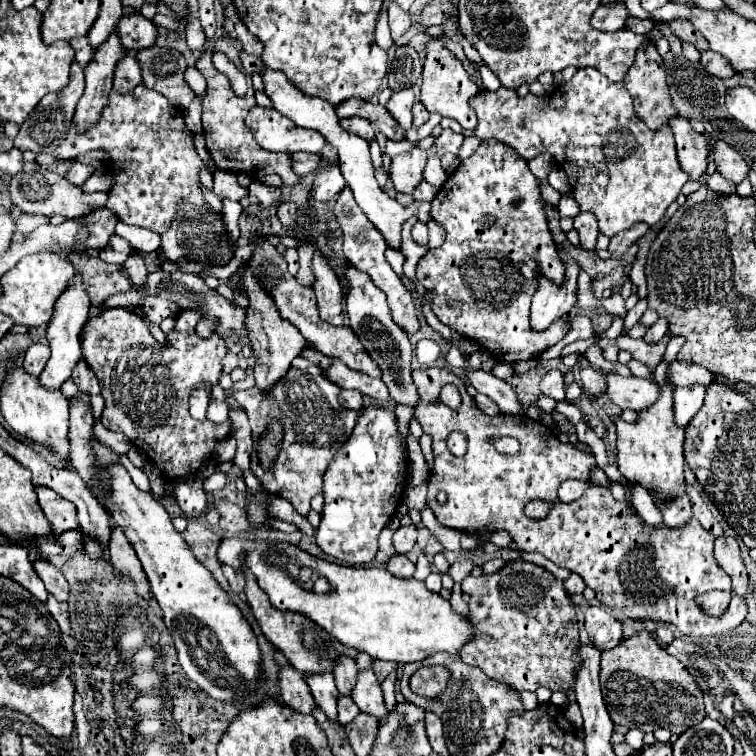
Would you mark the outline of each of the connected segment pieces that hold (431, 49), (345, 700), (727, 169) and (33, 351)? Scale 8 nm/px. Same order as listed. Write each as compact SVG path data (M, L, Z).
M430 38L430 44L426 48L426 58L424 58L424 72L422 72L422 92L420 100L426 106L426 110L432 114L440 114L442 118L454 118L460 122L464 130L474 130L476 128L476 112L470 106L470 98L478 94L476 84L470 80L468 72L464 70L462 62L442 46L440 38Z
M342 696L342 698L338 698L338 722L342 724L342 726L346 726L348 722L352 722L356 716L358 716L358 708L356 708L356 704L352 702L352 698L348 698L348 696Z
M716 142L714 144L714 156L716 156L718 172L722 172L722 176L726 180L730 180L734 184L740 184L744 178L748 178L748 172L750 172L748 164L726 142Z
M32 344L28 346L28 350L24 352L24 362L22 368L32 374L32 376L40 376L40 372L44 370L46 362L50 358L50 348L44 344Z

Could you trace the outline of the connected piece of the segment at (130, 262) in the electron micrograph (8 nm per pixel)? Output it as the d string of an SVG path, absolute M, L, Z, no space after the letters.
M134 252L134 254L126 260L124 268L126 268L126 272L128 272L130 280L132 280L134 290L138 290L138 292L140 292L140 288L144 288L144 286L146 286L146 276L148 276L148 270L146 270L144 260L138 256L138 252Z

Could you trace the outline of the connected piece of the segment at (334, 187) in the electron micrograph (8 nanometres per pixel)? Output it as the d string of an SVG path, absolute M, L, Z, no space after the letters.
M330 162L328 166L320 168L314 178L314 186L310 190L312 200L316 202L328 202L332 200L342 188L346 186L346 180L338 168L338 162Z

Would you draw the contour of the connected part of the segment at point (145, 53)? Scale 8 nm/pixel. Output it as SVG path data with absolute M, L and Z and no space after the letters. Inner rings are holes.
M148 48L138 52L138 62L142 66L142 76L146 88L152 88L166 96L178 108L188 108L194 92L184 80L186 60L178 50L172 48Z

